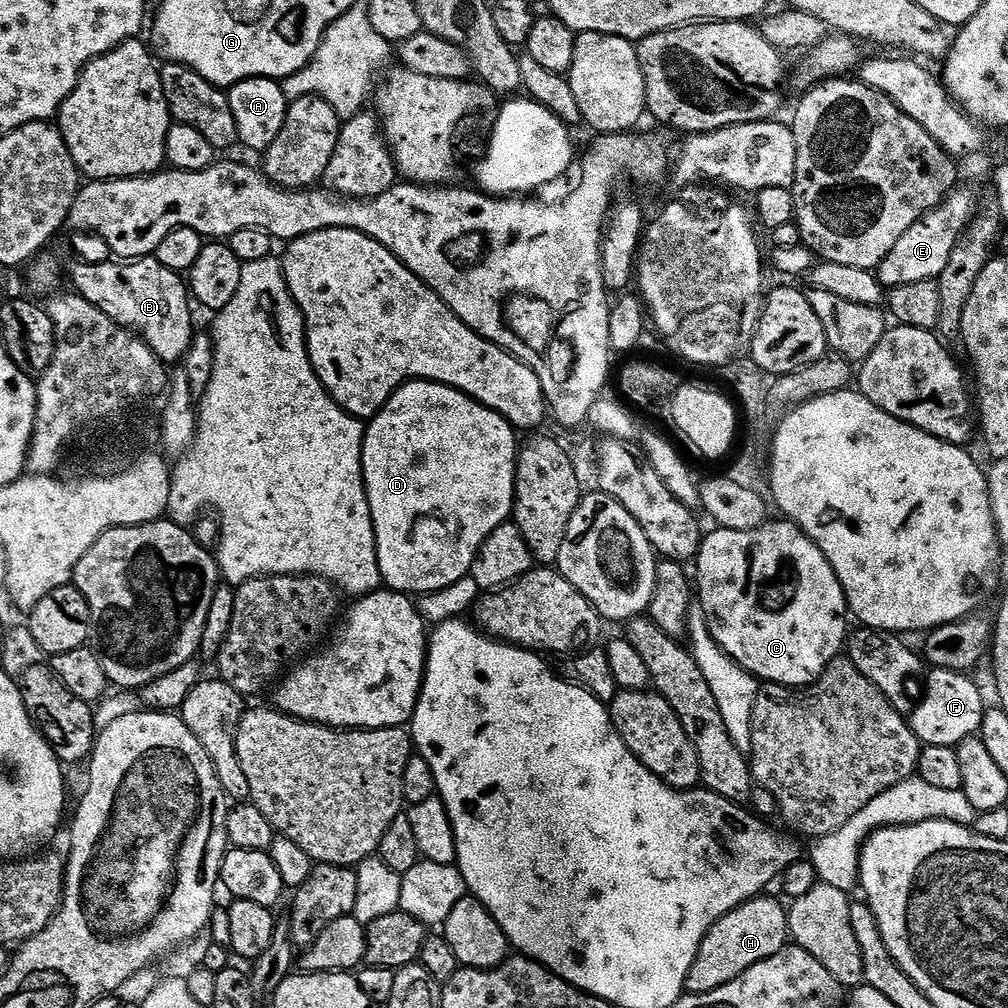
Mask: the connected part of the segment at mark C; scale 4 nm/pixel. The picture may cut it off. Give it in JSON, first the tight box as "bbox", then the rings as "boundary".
{"bbox":[694,522,850,688],"boundary":[[[785,522],[785,524],[765,523],[763,527],[757,528],[750,533],[726,532],[723,539],[716,545],[714,550],[709,550],[708,545],[701,545],[699,552],[694,557],[696,564],[696,580],[694,576],[694,596],[700,599],[700,612],[704,615],[704,624],[708,627],[708,632],[712,635],[712,640],[717,644],[719,651],[727,656],[733,664],[739,666],[743,671],[751,674],[757,681],[769,680],[772,684],[785,684],[788,688],[804,688],[815,685],[820,675],[832,665],[845,651],[846,641],[849,639],[848,620],[850,613],[848,610],[848,599],[844,596],[844,591],[828,563],[824,560],[824,555],[818,550],[818,546],[813,544],[795,524]]]}

